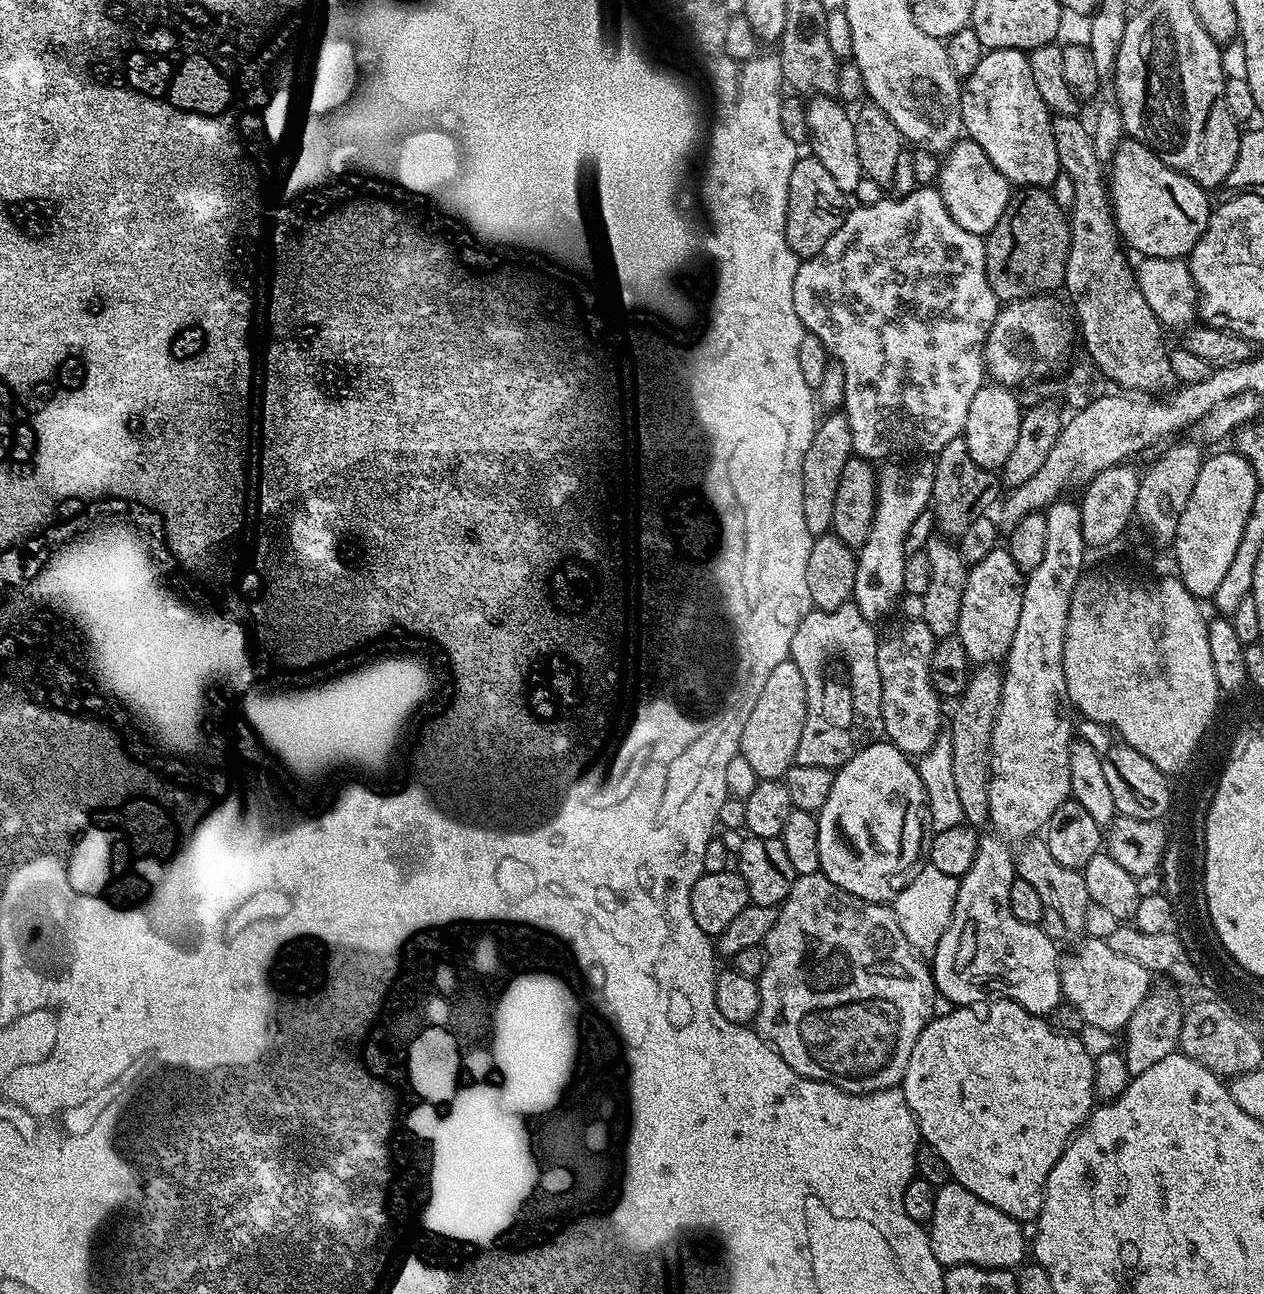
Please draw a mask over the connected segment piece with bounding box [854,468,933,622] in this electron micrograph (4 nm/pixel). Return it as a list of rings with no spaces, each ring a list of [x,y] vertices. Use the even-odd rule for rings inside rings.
[[[888,468],[879,473],[878,493],[876,498],[876,512],[872,533],[869,540],[865,542],[863,548],[858,552],[858,567],[856,570],[856,590],[854,593],[854,603],[859,608],[861,614],[870,621],[879,622],[896,603],[900,596],[905,595],[904,590],[904,562],[908,552],[908,537],[912,534],[912,528],[917,520],[925,515],[924,507],[929,507],[933,499],[932,487],[933,473],[928,472],[903,472],[900,468]]]

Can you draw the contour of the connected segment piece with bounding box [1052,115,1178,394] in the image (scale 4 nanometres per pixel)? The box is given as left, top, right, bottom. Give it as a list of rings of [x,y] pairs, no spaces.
[[[1079,115],[1052,116],[1054,146],[1058,150],[1060,170],[1070,174],[1074,182],[1074,202],[1070,209],[1070,254],[1066,262],[1066,274],[1063,287],[1068,288],[1068,296],[1076,303],[1076,314],[1080,318],[1078,332],[1084,335],[1084,348],[1088,351],[1087,359],[1103,374],[1108,382],[1130,392],[1150,392],[1168,394],[1177,387],[1178,381],[1170,366],[1170,344],[1164,341],[1166,329],[1150,310],[1142,290],[1136,285],[1135,271],[1128,268],[1128,256],[1125,245],[1116,228],[1116,215],[1112,213],[1110,180],[1106,175],[1105,161],[1101,160],[1092,141],[1089,125],[1080,121]]]

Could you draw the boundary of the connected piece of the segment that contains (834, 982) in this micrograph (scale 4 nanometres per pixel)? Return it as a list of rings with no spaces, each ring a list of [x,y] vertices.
[[[821,871],[796,876],[789,896],[778,908],[774,926],[763,942],[763,952],[764,969],[760,974],[758,973],[760,1009],[754,1021],[754,1028],[776,1049],[776,1053],[786,1062],[786,1066],[790,1066],[798,1074],[811,1080],[824,1080],[827,1084],[835,1084],[843,1092],[853,1092],[855,1096],[862,1096],[869,1092],[881,1092],[883,1088],[895,1088],[903,1081],[904,1071],[910,1062],[910,1054],[914,1050],[914,1042],[929,1020],[933,1019],[938,993],[936,982],[932,979],[931,967],[907,941],[902,927],[899,926],[896,913],[887,903],[875,904],[858,898],[842,890],[834,882],[830,882],[830,878],[826,878]]]

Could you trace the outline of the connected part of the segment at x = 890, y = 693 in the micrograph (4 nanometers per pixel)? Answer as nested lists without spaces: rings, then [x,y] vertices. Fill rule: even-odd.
[[[923,620],[900,622],[879,637],[878,668],[882,682],[881,727],[885,737],[909,756],[927,754],[941,735],[942,700],[932,684],[931,673],[936,641],[937,637]]]

